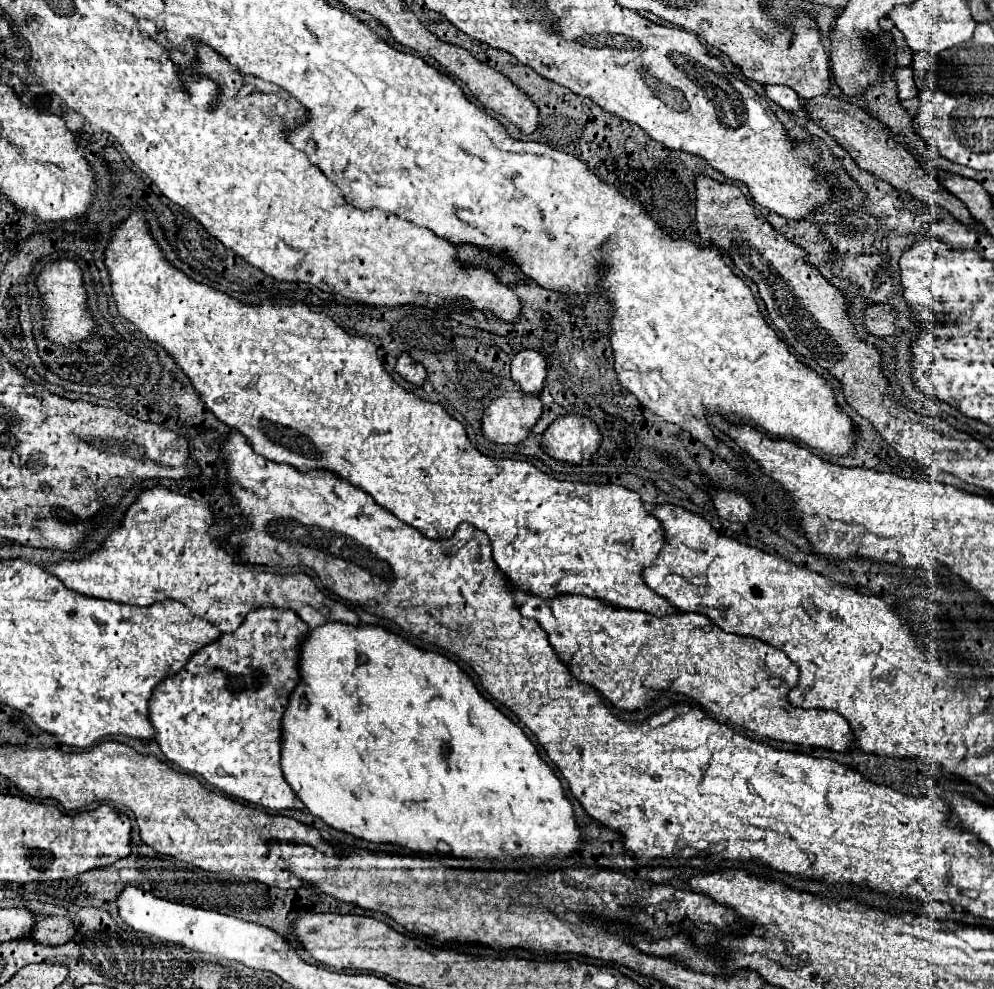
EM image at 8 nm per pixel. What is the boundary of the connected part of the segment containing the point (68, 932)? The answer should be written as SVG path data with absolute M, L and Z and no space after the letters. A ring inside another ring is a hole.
M38 917L30 931L32 941L40 945L62 945L76 933L76 925L66 917Z

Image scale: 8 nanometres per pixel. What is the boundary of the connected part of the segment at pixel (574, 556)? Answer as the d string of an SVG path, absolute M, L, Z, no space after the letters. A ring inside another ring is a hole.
M136 207L130 211L128 219L122 221L120 225L116 225L112 229L112 237L106 243L106 251L104 251L104 265L108 269L110 275L110 285L112 285L112 297L114 303L118 307L118 313L122 317L126 317L140 333L144 333L150 341L154 341L156 345L160 345L174 361L176 365L184 371L184 375L190 379L192 387L196 389L196 393L200 395L200 399L206 403L206 407L228 427L240 431L242 435L248 437L252 449L276 463L288 463L294 465L296 469L328 469L340 477L344 477L348 483L364 489L366 493L370 493L374 497L374 501L388 509L390 513L394 513L400 521L416 527L418 531L422 531L426 537L432 539L442 539L452 535L452 531L456 529L458 523L470 523L476 529L484 531L490 537L492 543L492 553L494 553L494 561L498 563L498 567L502 569L502 573L506 573L512 583L516 583L520 589L532 591L540 597L556 597L558 593L580 593L586 597L598 597L602 601L610 601L612 605L618 607L628 607L628 609L640 609L640 611L648 611L654 615L668 615L674 611L674 607L664 601L664 597L656 595L654 591L650 591L644 581L640 579L640 571L648 565L654 563L660 547L664 545L664 533L660 523L642 507L640 495L626 489L626 487L618 487L618 485L596 485L596 483L572 483L572 481L558 481L546 473L542 473L538 467L534 467L528 461L514 461L514 459L492 459L482 455L468 439L466 429L460 421L456 421L440 403L430 403L424 401L420 397L416 397L412 391L406 391L404 387L400 387L384 369L384 365L378 359L376 353L376 345L366 339L366 337L358 337L358 335L348 335L342 327L338 327L328 315L324 313L314 313L308 305L304 303L294 303L294 301L262 301L260 305L246 305L222 291L216 291L204 283L198 283L194 279L190 279L184 271L180 271L178 267L174 267L164 251L158 247L156 239L150 233L150 225L146 223L146 211L142 207Z

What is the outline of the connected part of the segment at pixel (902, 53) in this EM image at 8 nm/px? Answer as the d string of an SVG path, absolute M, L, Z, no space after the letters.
M894 27L890 33L892 33L892 39L894 39L896 47L898 47L898 53L896 53L896 63L898 63L900 67L910 67L910 63L912 63L912 51L910 51L910 47L906 45L904 35L902 35L896 27Z

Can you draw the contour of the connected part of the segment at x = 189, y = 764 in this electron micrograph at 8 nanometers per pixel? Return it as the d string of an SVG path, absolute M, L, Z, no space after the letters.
M258 607L234 633L222 633L216 641L198 649L180 671L162 679L150 697L150 723L166 759L188 773L202 775L226 795L274 811L304 809L280 769L280 719L288 695L298 683L298 647L306 633L308 625L292 609Z

